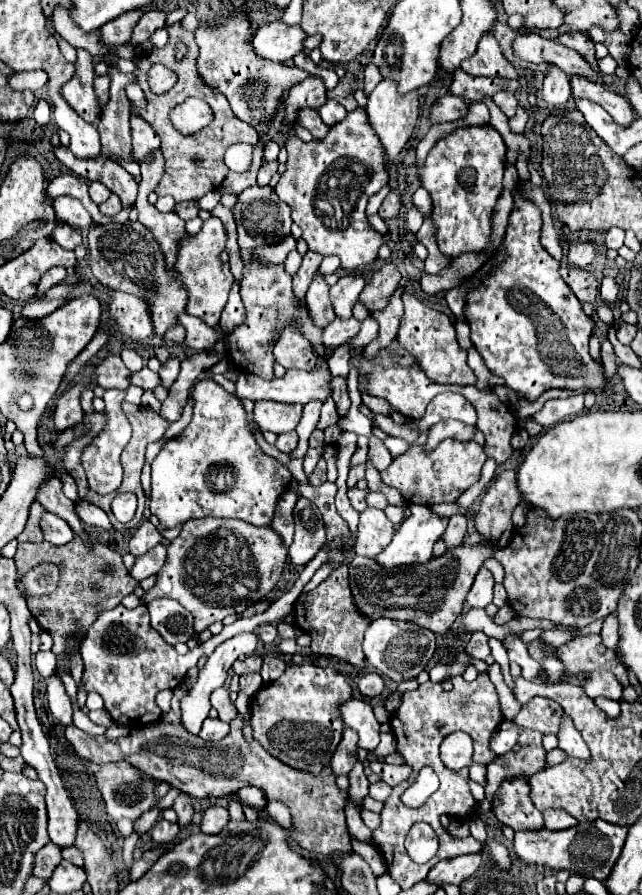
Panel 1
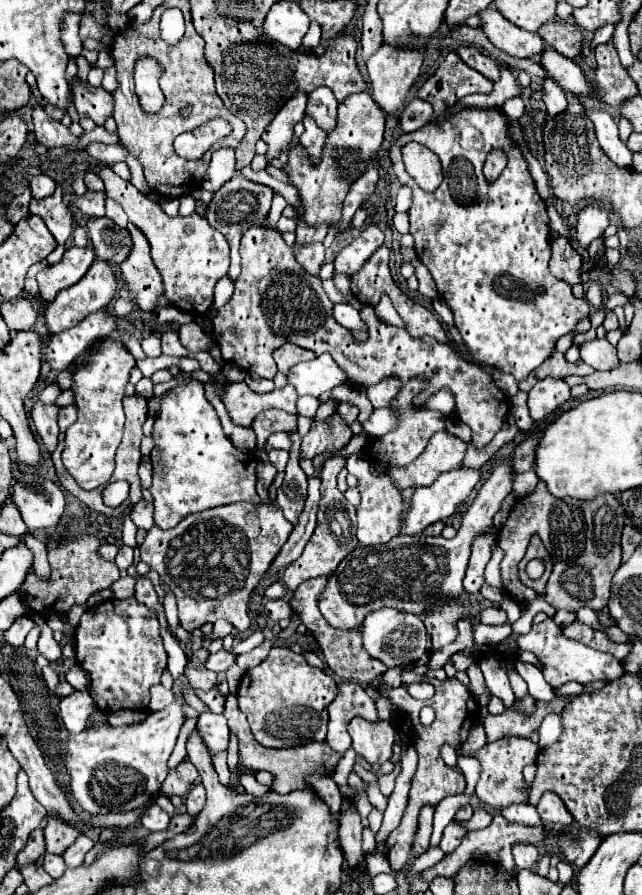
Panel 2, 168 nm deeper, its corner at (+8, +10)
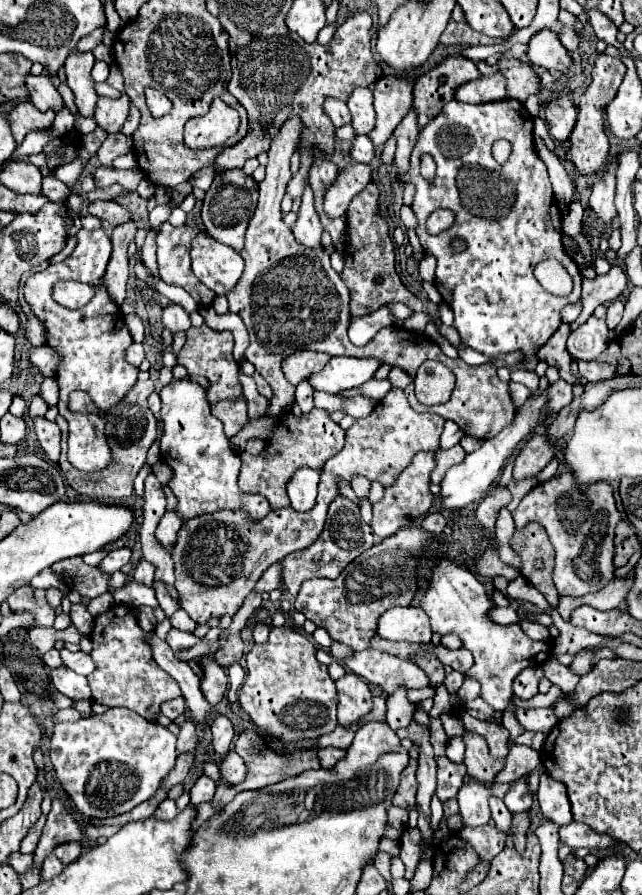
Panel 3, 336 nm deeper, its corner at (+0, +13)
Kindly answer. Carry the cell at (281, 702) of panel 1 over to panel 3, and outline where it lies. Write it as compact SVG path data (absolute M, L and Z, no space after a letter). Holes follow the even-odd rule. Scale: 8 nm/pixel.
M286 626L272 628L268 640L246 654L246 680L238 700L260 730L286 742L318 738L338 726L336 686L328 668L316 660L316 644Z

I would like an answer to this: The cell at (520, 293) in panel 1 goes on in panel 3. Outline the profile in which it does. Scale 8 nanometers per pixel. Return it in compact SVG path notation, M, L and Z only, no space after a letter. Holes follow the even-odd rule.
M512 98L500 100L500 102L488 102L488 104L462 104L462 102L448 102L442 112L428 122L428 126L420 132L418 142L412 152L412 166L408 174L404 174L404 182L416 184L416 196L412 202L412 210L418 216L418 238L426 252L434 254L438 260L436 266L436 288L442 296L442 300L452 308L454 312L454 328L460 334L460 346L468 346L476 352L482 352L486 356L498 356L508 352L524 352L526 360L522 362L526 370L532 370L538 360L536 352L544 346L544 342L558 330L560 326L560 310L580 300L580 270L576 262L564 252L562 246L562 226L560 226L560 210L554 202L552 186L548 180L548 172L544 162L538 158L534 148L534 122L528 110L522 102L516 102ZM496 140L508 140L512 144L510 160L508 164L498 164L492 156L492 144ZM428 154L436 162L436 174L434 180L428 182L420 176L420 158ZM448 208L454 212L454 224L432 236L426 232L424 222L426 218L438 210ZM454 238L464 238L468 242L468 248L464 252L454 252L450 248L450 242ZM546 258L560 260L568 274L574 280L574 290L566 298L558 298L550 292L546 292L538 280L534 278L534 268L538 262Z

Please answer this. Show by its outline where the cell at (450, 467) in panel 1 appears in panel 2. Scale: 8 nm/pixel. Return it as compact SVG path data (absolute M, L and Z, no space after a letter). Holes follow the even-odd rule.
M446 431L434 433L424 453L420 453L410 465L404 465L404 467L392 465L388 469L388 477L392 477L394 485L400 491L408 487L414 487L414 489L428 487L438 479L440 473L462 467L466 451L468 451L468 443L462 441L460 437L454 437Z

